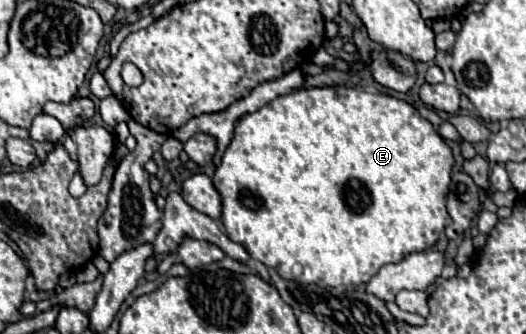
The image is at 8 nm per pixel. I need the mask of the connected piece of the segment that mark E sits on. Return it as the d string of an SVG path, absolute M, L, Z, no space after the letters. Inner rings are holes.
M310 87L280 95L238 121L236 137L232 137L230 145L224 151L222 163L214 173L214 187L222 195L222 223L228 237L242 243L252 259L276 269L278 275L282 275L284 279L294 279L298 283L316 283L320 287L360 285L368 283L382 265L398 263L406 255L430 249L438 241L440 233L450 223L450 215L446 211L446 193L450 185L452 165L452 149L438 135L434 125L426 121L410 103L390 95L366 93L354 87Z

